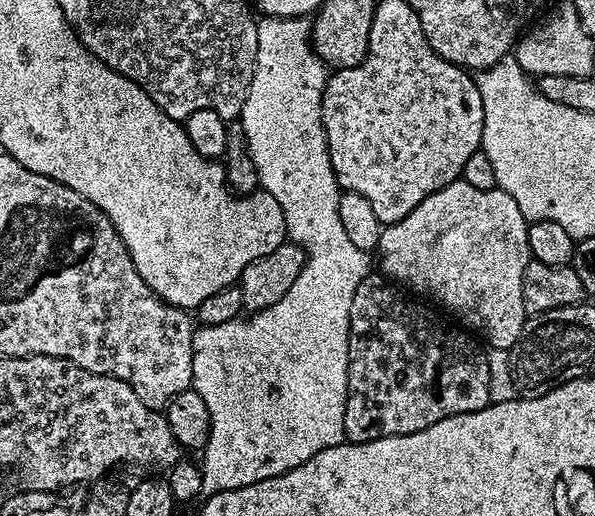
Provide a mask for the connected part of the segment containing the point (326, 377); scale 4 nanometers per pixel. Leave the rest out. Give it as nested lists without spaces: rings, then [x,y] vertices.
[[[303,16],[282,19],[262,17],[258,19],[256,61],[248,89],[248,97],[242,106],[240,122],[244,129],[244,137],[248,141],[252,162],[256,164],[259,188],[272,193],[272,197],[276,197],[280,209],[284,209],[284,221],[286,222],[289,242],[298,244],[306,252],[306,264],[304,269],[300,269],[300,277],[296,277],[296,281],[292,281],[292,289],[288,289],[288,293],[284,293],[284,297],[280,297],[280,301],[276,301],[276,305],[268,305],[268,309],[253,312],[249,317],[224,321],[224,325],[199,326],[194,332],[194,340],[192,341],[192,389],[196,393],[200,393],[200,397],[204,397],[204,405],[208,405],[208,413],[210,414],[210,436],[200,455],[202,489],[206,493],[235,491],[241,487],[256,485],[256,481],[264,481],[268,477],[288,473],[292,469],[296,469],[296,465],[304,465],[304,461],[308,461],[308,457],[316,457],[316,453],[320,453],[324,449],[332,449],[346,439],[344,413],[346,412],[346,394],[348,393],[346,378],[348,377],[350,310],[352,309],[352,297],[356,293],[356,285],[360,285],[360,281],[365,275],[371,274],[372,267],[370,267],[371,256],[364,249],[356,249],[356,244],[348,238],[348,232],[340,221],[342,191],[338,186],[338,179],[334,176],[332,161],[326,144],[324,125],[322,124],[322,98],[326,88],[328,68],[322,62],[322,59],[315,54],[314,48],[310,44],[311,26],[311,22]]]

